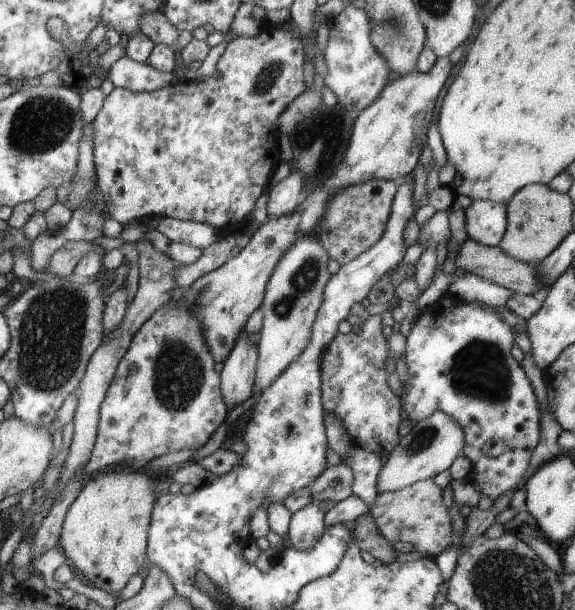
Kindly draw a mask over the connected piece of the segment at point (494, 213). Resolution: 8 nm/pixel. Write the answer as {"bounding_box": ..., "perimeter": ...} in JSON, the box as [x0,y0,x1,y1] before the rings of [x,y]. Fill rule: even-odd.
{"bounding_box":[464,199,506,247],"perimeter":[[[476,199],[464,210],[466,237],[485,247],[497,247],[506,228],[506,204]]]}

